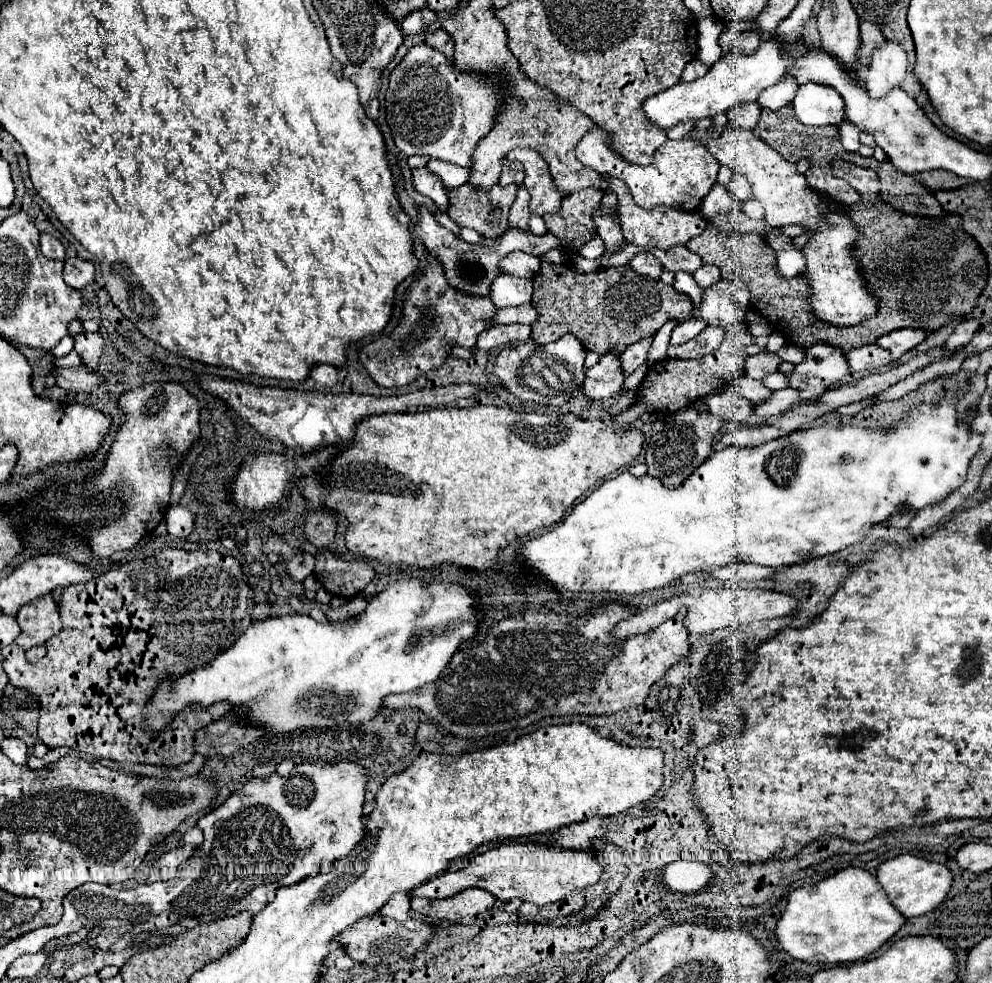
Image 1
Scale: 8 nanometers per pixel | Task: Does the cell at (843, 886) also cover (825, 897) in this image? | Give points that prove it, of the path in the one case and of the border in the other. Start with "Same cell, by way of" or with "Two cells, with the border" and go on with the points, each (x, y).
Same cell, by way of (834, 895)

